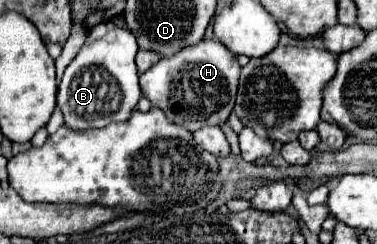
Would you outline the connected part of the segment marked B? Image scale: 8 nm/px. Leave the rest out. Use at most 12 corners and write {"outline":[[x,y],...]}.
{"outline":[[102,22],[58,84],[64,126],[130,118],[142,98],[132,32]]}

